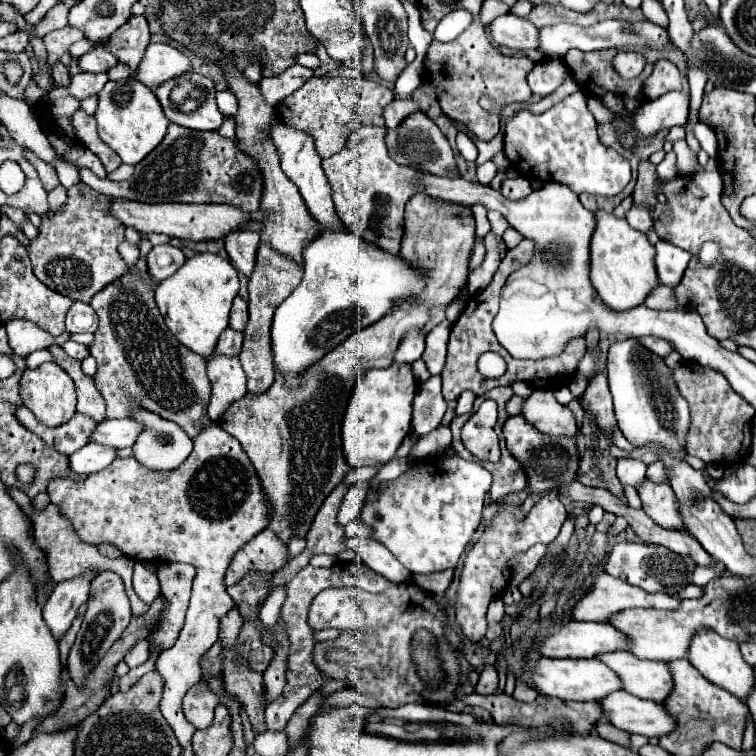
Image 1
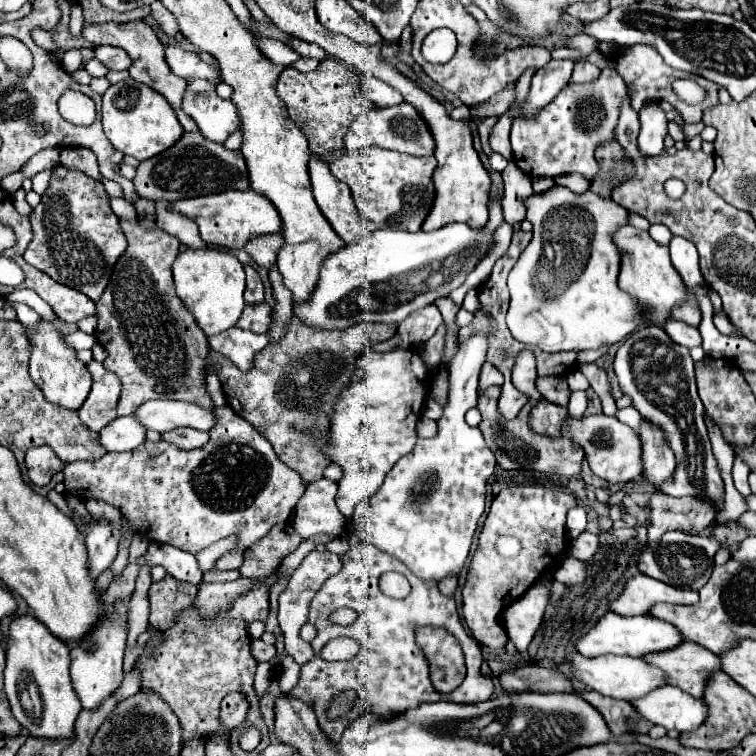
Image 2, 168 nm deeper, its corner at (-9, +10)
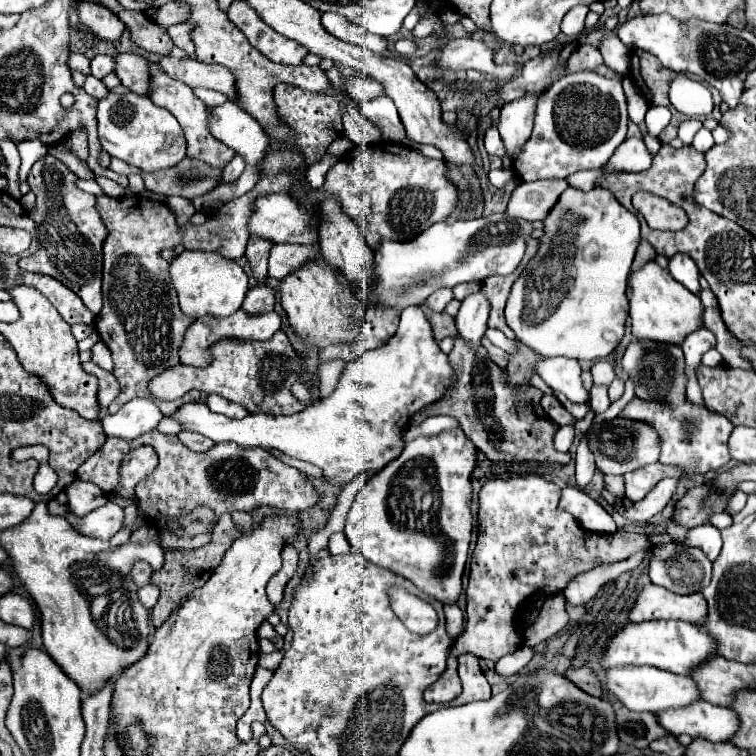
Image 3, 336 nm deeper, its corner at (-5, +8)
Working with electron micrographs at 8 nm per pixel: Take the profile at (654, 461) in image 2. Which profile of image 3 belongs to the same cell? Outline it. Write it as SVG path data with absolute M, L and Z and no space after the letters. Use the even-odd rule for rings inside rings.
M633 398L623 410L621 418L645 422L655 428L655 432L661 438L661 464L677 464L691 468L691 462L695 462L695 474L705 474L711 470L721 470L731 460L727 440L733 432L733 426L727 418L721 414L709 412L707 408L697 408L689 402L679 406L679 410L663 410L663 406L655 406L655 402L639 402L639 398Z

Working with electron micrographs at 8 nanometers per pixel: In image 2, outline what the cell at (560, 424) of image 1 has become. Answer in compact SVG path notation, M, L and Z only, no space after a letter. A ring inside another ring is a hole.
M595 414L595 416L583 416L581 420L573 420L567 416L563 422L563 430L571 440L575 440L577 444L583 446L593 474L607 480L609 484L625 484L625 482L641 476L641 472L643 472L641 450L643 448L641 448L639 434L635 430L631 430L629 426L621 424L617 418L605 416L605 414Z

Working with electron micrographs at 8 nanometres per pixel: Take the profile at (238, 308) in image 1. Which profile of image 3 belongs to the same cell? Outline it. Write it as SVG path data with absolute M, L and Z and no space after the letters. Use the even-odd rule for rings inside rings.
M249 238L245 258L251 266L253 278L263 282L267 278L267 250L271 250L273 242L263 242L263 238Z

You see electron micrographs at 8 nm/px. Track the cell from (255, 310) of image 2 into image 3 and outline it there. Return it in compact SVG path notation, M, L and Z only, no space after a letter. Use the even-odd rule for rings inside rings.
M255 286L247 292L247 298L243 302L243 312L247 314L267 314L273 310L275 304L275 294L267 286Z

